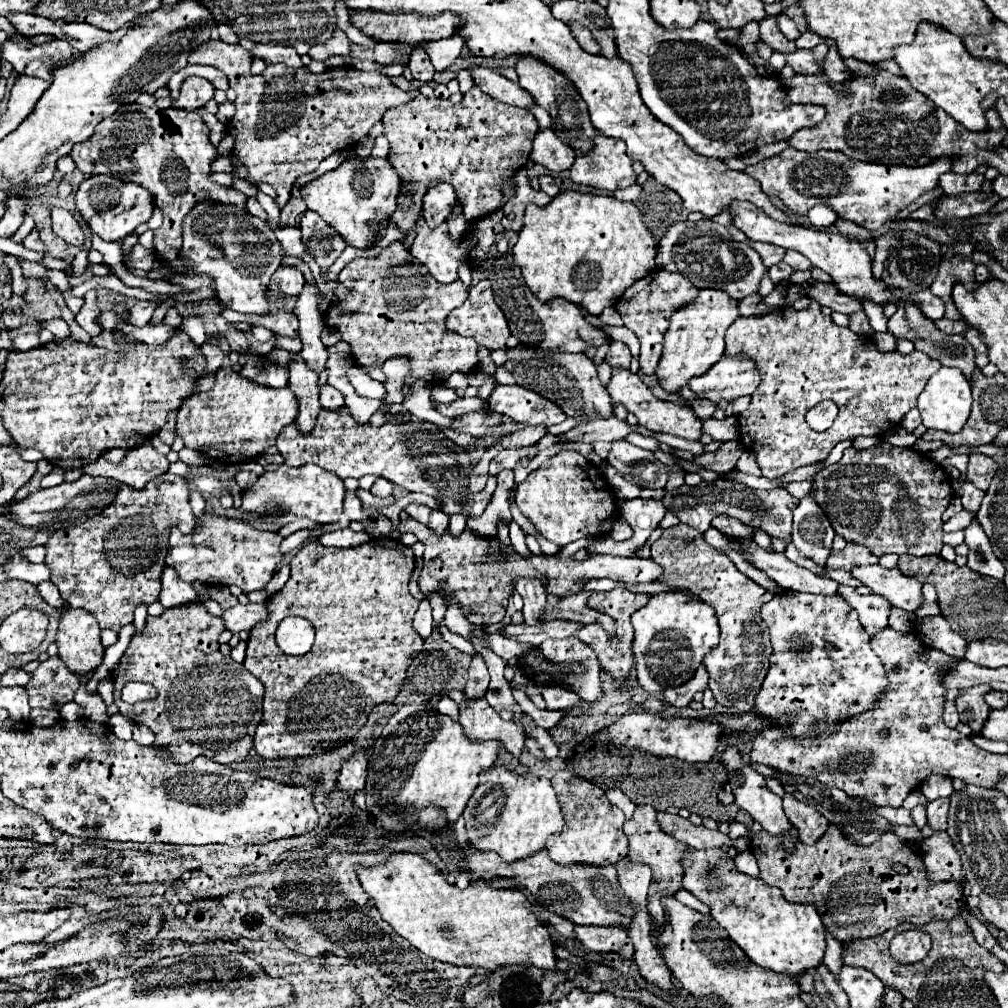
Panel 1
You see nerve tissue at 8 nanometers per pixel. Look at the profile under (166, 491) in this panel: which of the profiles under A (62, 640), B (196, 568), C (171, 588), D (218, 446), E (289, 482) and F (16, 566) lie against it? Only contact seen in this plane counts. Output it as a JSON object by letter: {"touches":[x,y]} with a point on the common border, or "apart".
{"A":{"touches":[88,611]},"B":{"touches":[180,531]},"C":{"touches":[159,582]},"D":"apart","E":"apart","F":{"touches":[49,568]}}

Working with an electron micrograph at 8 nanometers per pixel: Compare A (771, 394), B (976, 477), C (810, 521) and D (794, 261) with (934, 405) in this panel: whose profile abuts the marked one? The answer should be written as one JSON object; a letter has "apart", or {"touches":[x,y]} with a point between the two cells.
{"A":{"touches":[924,385]},"B":"apart","C":"apart","D":"apart"}

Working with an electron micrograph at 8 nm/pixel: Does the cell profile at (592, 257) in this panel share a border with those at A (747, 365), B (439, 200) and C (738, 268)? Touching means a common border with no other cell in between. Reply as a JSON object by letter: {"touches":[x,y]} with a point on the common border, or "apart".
{"A":"apart","B":"apart","C":{"touches":[656,253]}}

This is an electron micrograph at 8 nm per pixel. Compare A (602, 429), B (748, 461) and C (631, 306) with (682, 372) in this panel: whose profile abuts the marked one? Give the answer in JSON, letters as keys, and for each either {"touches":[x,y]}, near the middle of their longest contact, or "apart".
{"A":"apart","B":"apart","C":{"touches":[669,325]}}

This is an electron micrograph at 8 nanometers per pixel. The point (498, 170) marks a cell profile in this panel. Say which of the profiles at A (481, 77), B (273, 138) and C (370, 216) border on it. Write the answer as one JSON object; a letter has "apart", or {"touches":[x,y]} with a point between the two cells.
{"A":{"touches":[498,99]},"B":{"touches":[393,107]},"C":{"touches":[395,171]}}

